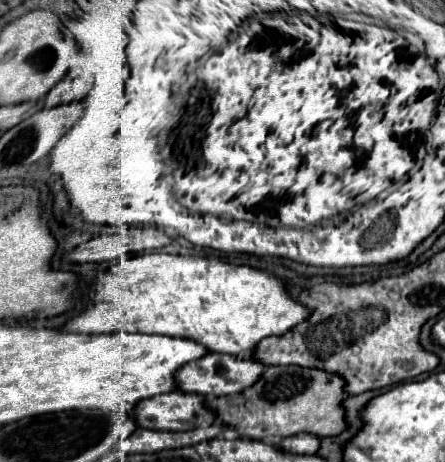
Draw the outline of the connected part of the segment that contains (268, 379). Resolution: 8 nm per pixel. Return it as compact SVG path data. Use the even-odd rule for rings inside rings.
M267 366L259 378L259 386L251 386L241 394L209 396L207 406L217 412L221 422L233 426L239 436L257 438L263 442L277 444L287 436L299 432L313 432L317 436L337 436L347 430L345 408L345 380L339 374L301 368L301 366Z

